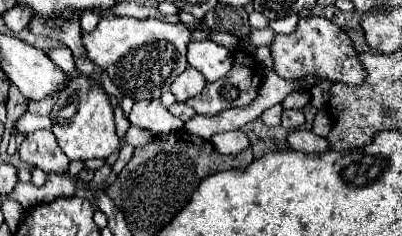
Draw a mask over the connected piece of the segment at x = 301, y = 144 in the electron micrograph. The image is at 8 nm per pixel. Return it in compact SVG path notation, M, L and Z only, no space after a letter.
M291 132L287 136L287 142L293 150L301 150L301 152L327 152L329 150L327 138L317 136L315 132Z

